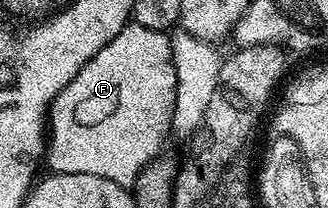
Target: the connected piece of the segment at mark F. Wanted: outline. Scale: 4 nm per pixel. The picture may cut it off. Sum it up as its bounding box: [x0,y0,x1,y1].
[44,20,176,188]

